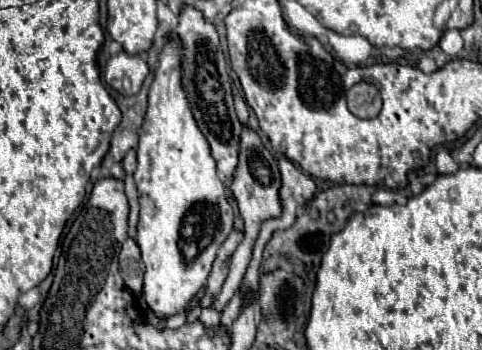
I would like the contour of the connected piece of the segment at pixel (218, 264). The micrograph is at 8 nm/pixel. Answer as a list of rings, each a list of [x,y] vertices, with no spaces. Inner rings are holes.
[[[232,230],[230,236],[228,236],[228,238],[224,240],[224,244],[220,246],[218,256],[216,256],[214,266],[212,266],[212,272],[210,272],[208,282],[206,282],[206,288],[204,288],[204,296],[200,298],[200,306],[202,306],[202,308],[212,306],[214,296],[220,292],[220,288],[222,288],[226,276],[228,276],[228,264],[230,264],[230,258],[232,258],[236,246],[240,244],[240,240],[244,240],[244,232]]]

